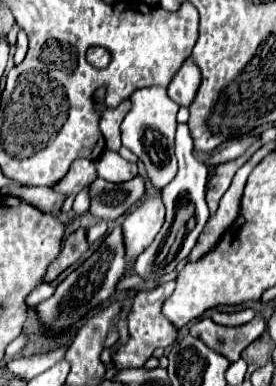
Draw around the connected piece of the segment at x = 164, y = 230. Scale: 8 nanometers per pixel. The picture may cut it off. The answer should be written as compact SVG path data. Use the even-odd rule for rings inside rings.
M178 124L178 130L176 130L178 174L166 188L162 188L162 200L164 200L164 206L166 206L166 220L164 220L160 232L156 234L154 242L136 260L134 272L142 278L156 280L162 274L172 272L176 268L176 264L188 256L188 252L192 250L198 234L202 232L204 222L210 216L210 210L208 210L208 204L206 204L208 168L206 168L206 164L198 162L192 152L194 152L194 144L192 144L188 124Z

